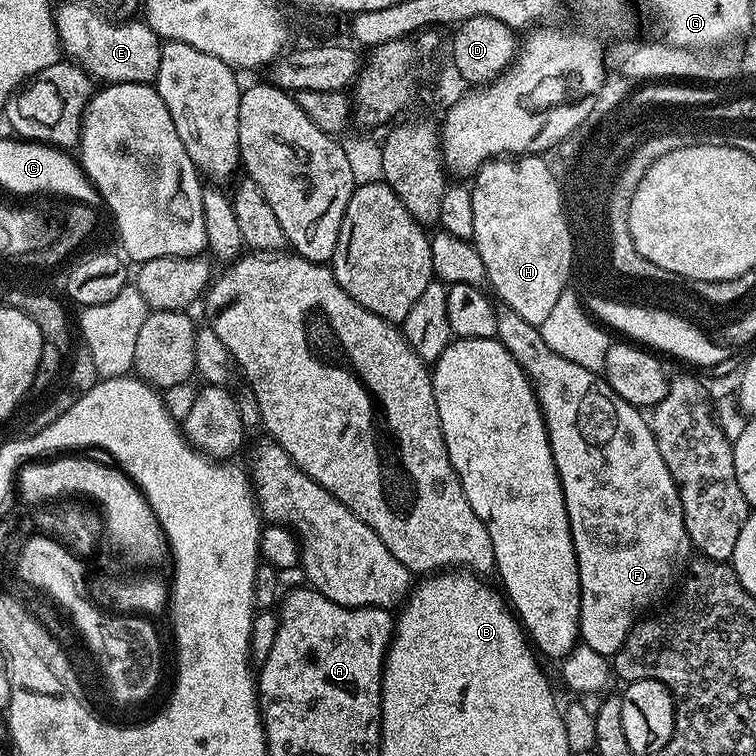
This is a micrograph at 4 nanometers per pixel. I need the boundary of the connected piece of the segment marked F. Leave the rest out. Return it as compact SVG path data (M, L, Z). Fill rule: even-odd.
M507 310L498 315L495 339L506 346L532 381L544 415L578 562L580 640L598 654L611 658L624 645L637 620L649 611L647 608L662 599L664 592L670 591L672 583L676 579L677 583L689 567L688 555L693 555L694 549L686 534L678 486L670 470L666 470L662 454L658 454L658 442L654 442L652 426L645 413L618 398L601 373L586 370L586 366L578 366L578 362L550 350L537 325Z

